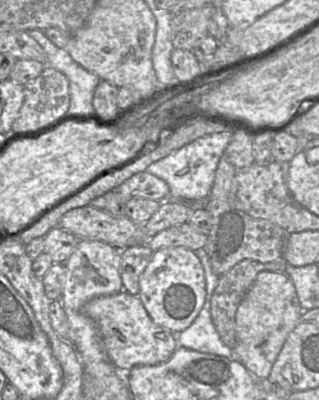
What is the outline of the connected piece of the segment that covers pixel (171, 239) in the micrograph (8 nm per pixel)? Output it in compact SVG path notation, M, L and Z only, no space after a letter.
M186 222L159 232L147 241L147 245L153 252L168 247L185 247L196 251L204 248L207 237L206 234Z

